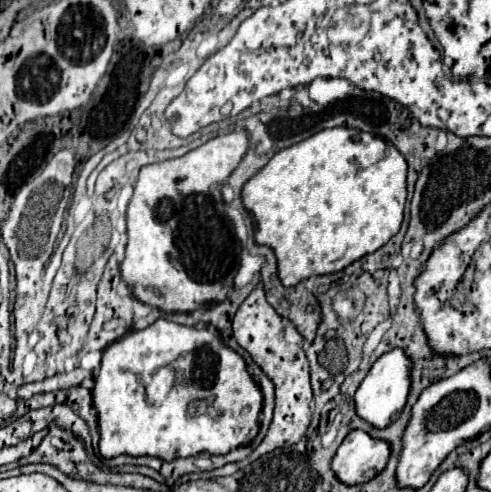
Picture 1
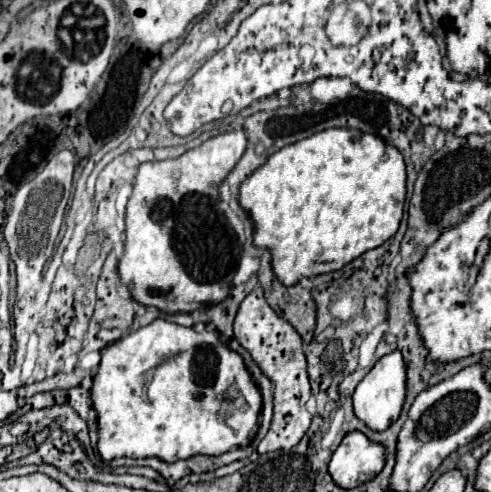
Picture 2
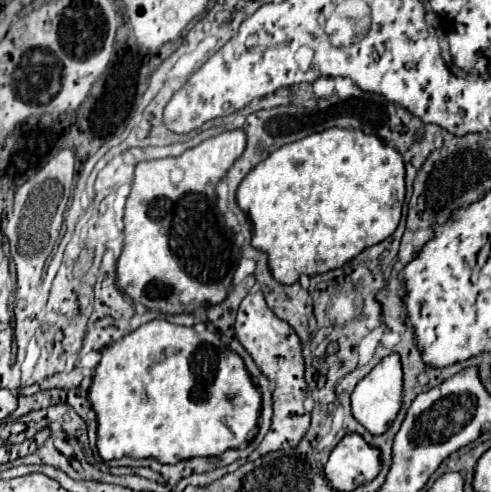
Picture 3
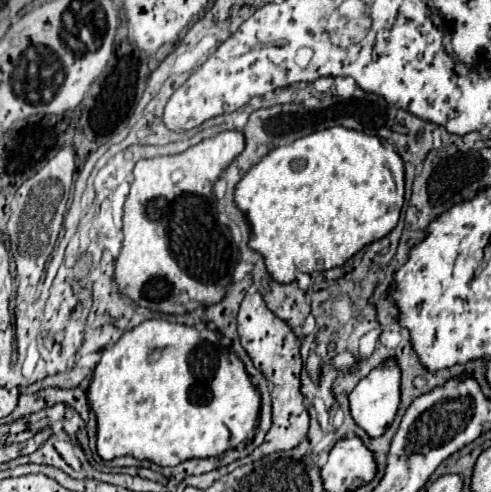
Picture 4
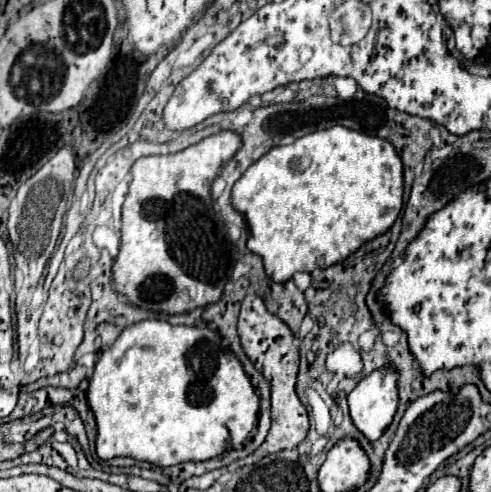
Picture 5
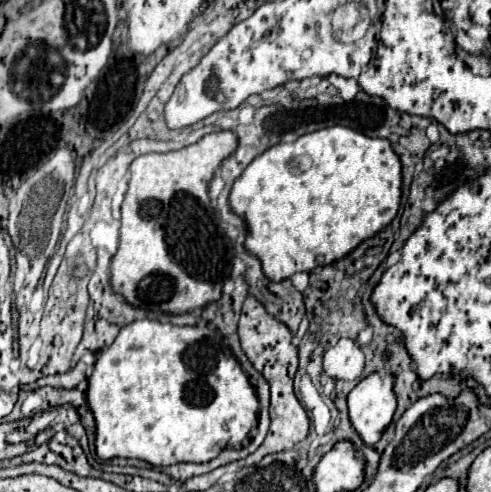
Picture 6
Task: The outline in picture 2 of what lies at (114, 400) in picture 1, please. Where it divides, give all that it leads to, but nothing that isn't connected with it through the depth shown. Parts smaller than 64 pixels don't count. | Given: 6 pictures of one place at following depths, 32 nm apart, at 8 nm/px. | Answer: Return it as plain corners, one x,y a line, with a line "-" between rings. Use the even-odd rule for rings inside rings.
158,318
158,320
150,322
148,326
138,328
136,332
120,338
118,342
114,342
108,348
102,350
102,362
98,366
98,372
94,376
94,384
90,388
90,400
92,400
92,406
98,414
98,452
104,460
114,460
114,458
122,458
122,456
130,456
130,458
154,456
162,462
176,462
176,460
192,458
192,456
198,456
198,454
220,456
220,454
224,454
232,448
238,448
240,444
244,444
248,440
250,430
258,424
258,416
260,416
260,408
262,408
260,390
252,382
252,378
250,378
250,374
244,366
244,360
240,358
240,354
236,354
234,350
230,350
228,346
224,346
220,342
218,332
208,332
208,330
196,332
194,328
178,326
178,324
166,322
164,318

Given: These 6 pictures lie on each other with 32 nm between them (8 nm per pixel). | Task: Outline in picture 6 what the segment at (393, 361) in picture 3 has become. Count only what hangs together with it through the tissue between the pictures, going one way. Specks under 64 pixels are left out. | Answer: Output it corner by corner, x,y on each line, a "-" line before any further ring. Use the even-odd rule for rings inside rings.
374,372
362,378
348,394
350,422
368,446
376,444
386,426
392,422
396,410
396,394
392,390
392,382
392,376

